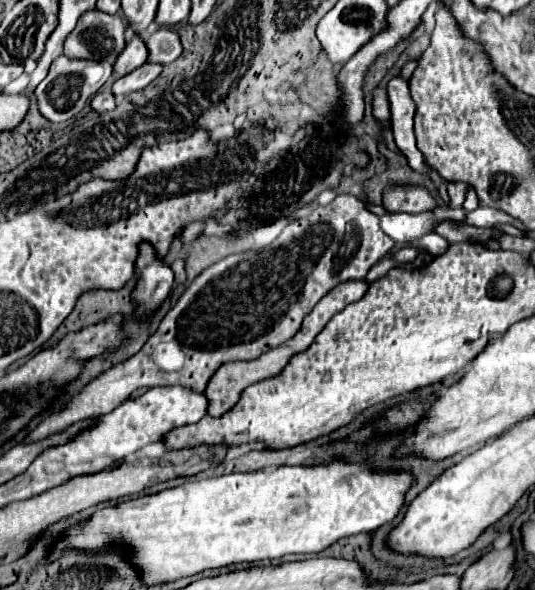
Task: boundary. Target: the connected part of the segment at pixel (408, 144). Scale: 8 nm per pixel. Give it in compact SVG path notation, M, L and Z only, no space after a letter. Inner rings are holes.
M394 78L388 84L388 100L390 100L390 122L396 146L404 152L408 158L408 164L426 174L428 168L424 164L424 156L416 146L412 116L414 116L414 102L408 92L408 84L402 78Z

